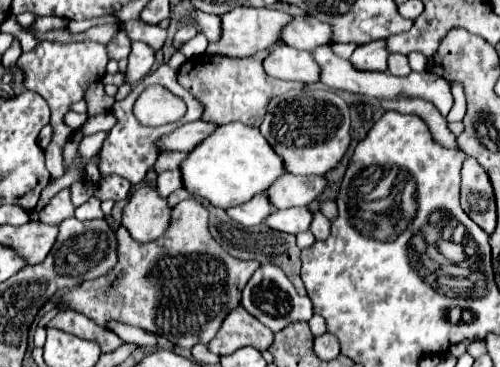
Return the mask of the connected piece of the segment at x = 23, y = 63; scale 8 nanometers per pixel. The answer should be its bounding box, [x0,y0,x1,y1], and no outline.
[18,41,108,177]

